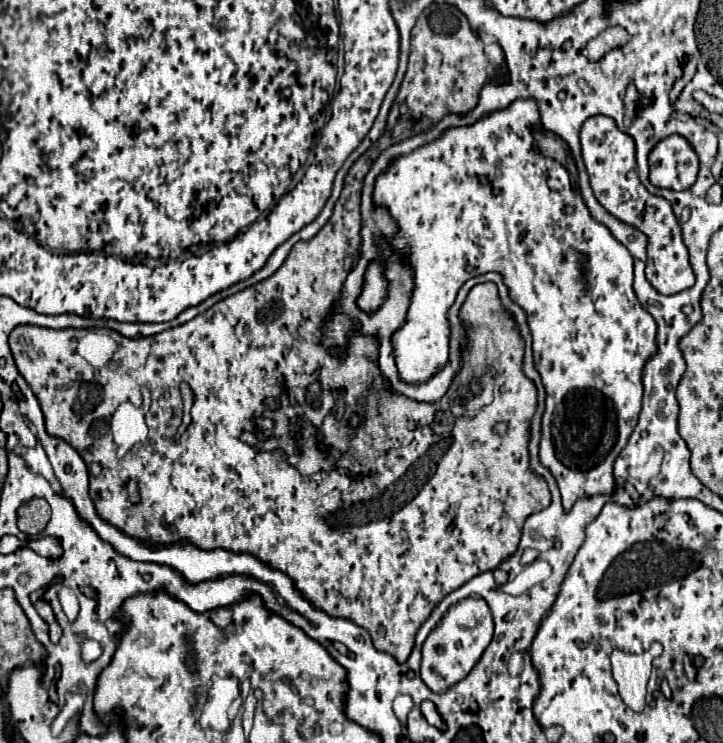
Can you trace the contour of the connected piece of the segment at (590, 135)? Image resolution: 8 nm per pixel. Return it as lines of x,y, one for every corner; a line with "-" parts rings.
594,115
584,121
580,131
582,157
590,173
590,185
596,199
620,221
634,225
648,235
648,265
646,277
652,287
664,295
680,293
694,285
694,273
688,263
688,249
682,241
678,219
664,197
652,195
636,175
636,149
634,139
620,131
616,121
606,115

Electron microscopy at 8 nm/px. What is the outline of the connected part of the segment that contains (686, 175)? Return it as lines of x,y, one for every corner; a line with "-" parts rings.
682,135
662,139
650,153
650,181
656,187
684,191
698,175
698,155

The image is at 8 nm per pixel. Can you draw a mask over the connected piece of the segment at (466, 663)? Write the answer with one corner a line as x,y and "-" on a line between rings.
468,597
450,607
438,627
428,635
422,647
422,681
436,693
446,691
454,683
462,681
476,665
488,643
492,641
494,621
484,599

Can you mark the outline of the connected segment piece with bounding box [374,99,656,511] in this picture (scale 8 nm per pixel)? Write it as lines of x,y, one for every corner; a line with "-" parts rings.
518,99
508,109
496,111
496,113
480,119
472,127
448,129
434,143
428,143
428,145
416,149
414,153
410,153
406,157
398,157
396,161
392,161
388,171
384,171
376,181
374,203
382,205
382,207
388,207
392,217
398,221
398,227
400,227
398,235
392,241
392,247
384,247
384,255
390,255
392,251
398,251
398,253
410,251
412,253
410,261
412,261
412,267
414,267
416,289
414,289
414,297
412,297
412,303
410,303
410,309
408,309
406,323
392,337
398,369
406,369
406,373
410,373
410,377
412,377
414,367
418,367
418,373
434,375
448,361
448,333
450,331
448,331
446,313
448,313
448,307
454,303
456,291
466,281
466,277
476,277
476,275
486,273
486,271
502,273
504,283
510,289
510,297
518,305
522,305
524,311
528,313
528,325
530,325
532,339
534,339
534,345
532,345
534,347
534,363
536,363
536,369
542,375
542,381
544,381
544,387
546,387
546,393
548,393
546,411
544,411
544,417
542,417
540,461
556,477
560,493
562,493
562,505
568,511
574,505
574,501
580,499
580,497
598,495
598,493
614,493
616,481
614,481
614,475
612,475
612,463
618,457
618,453
624,449
624,445
628,443
628,437
634,431
634,425
638,423
638,413
642,409
642,369
644,369
644,363
648,361
648,357
656,353
656,321
650,317
650,313
644,311
644,307
640,305
640,301
634,295
632,255
624,247
620,247
616,237
604,225
600,225
598,221
594,221
590,217
590,211
588,211
586,203
582,201
582,195
580,195
580,189
578,189
578,171
576,171
574,161
568,157
566,163
558,163
556,159
542,155
542,151
536,147
530,127
540,127
538,121
540,121
538,105
530,99

